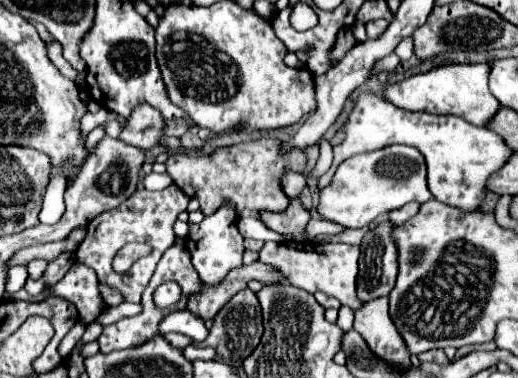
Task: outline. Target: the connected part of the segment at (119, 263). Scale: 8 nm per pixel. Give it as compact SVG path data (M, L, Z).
M126 244L114 258L114 270L116 272L128 272L130 266L140 258L140 256L146 256L150 252L150 246L146 244Z

